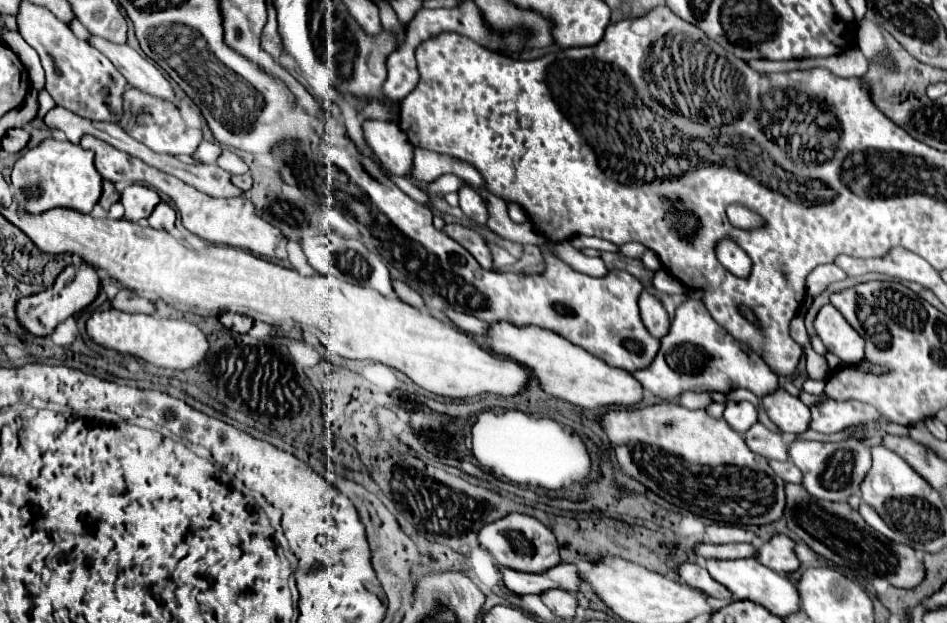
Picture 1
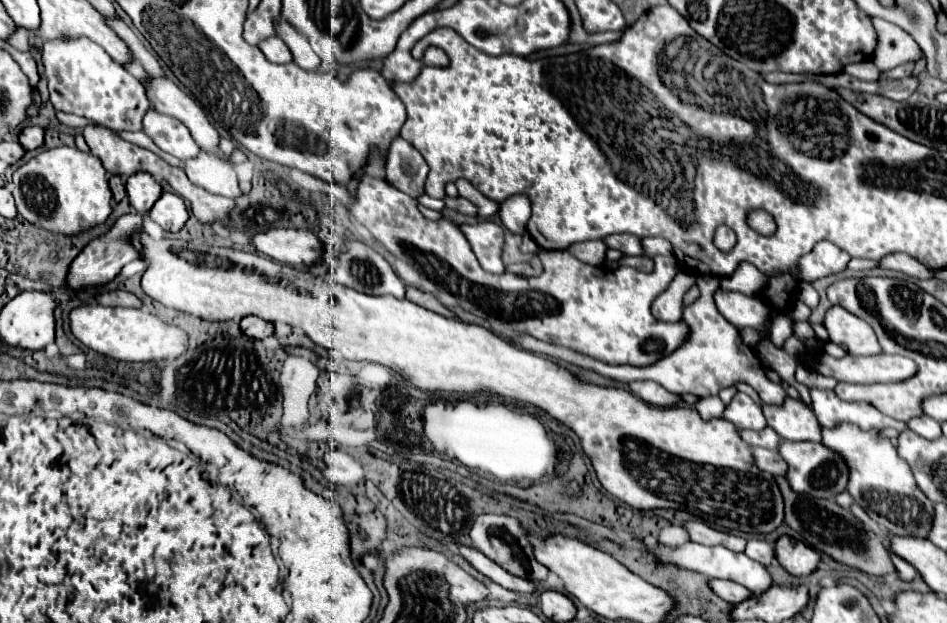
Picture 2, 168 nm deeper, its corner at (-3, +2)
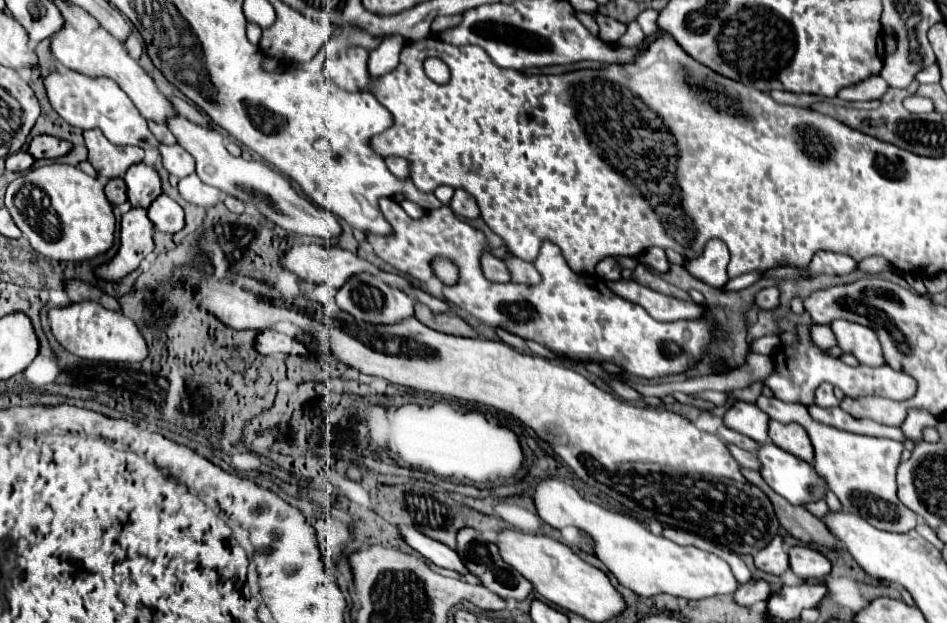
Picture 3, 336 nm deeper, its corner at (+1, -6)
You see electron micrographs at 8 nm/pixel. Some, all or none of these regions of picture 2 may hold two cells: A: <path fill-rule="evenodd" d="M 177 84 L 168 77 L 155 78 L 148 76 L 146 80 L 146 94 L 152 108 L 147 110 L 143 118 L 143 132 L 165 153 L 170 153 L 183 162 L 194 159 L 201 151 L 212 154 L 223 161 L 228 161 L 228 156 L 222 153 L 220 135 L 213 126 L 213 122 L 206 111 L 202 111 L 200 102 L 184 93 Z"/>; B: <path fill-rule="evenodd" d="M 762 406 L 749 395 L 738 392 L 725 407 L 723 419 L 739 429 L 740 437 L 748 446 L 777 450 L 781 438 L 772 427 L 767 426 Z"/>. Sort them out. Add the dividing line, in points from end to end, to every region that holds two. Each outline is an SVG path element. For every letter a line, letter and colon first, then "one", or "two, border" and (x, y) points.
A: two, border (152, 107), (167, 116), (177, 119), (189, 131), (190, 137), (201, 150)
B: two, border (766, 425), (758, 430), (750, 428), (741, 428), (739, 430)

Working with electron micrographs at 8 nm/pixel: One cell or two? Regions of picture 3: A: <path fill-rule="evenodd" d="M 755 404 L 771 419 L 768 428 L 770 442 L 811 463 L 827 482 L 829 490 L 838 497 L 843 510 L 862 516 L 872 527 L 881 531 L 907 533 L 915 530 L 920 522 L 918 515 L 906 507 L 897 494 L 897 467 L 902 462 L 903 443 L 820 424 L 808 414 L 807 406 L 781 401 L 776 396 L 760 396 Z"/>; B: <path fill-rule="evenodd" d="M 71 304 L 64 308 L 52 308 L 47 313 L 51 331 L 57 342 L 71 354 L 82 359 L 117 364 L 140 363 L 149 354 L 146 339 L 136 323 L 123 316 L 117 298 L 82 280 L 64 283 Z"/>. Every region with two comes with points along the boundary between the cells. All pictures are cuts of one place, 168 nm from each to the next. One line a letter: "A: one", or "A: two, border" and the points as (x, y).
A: two, border (771, 420), (774, 419), (780, 422), (794, 421), (806, 431), (814, 452), (812, 463)
B: two, border (71, 303), (93, 300), (106, 308), (120, 312)

